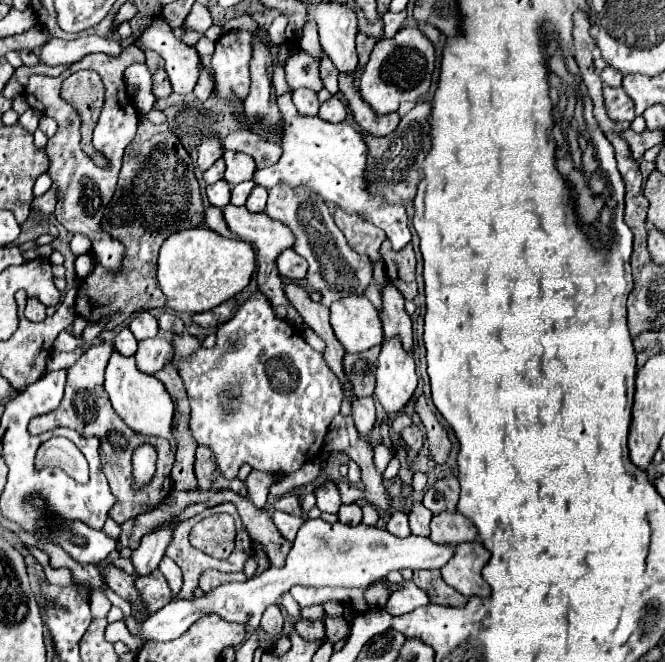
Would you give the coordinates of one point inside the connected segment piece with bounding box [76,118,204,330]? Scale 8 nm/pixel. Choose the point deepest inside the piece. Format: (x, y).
(157, 195)

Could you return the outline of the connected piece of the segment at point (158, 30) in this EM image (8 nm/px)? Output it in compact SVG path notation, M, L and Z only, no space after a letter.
M154 18L152 24L138 38L138 46L156 50L168 70L168 78L176 94L186 96L194 90L196 80L200 76L200 58L196 48L184 44L172 34L172 28L164 22L164 18Z

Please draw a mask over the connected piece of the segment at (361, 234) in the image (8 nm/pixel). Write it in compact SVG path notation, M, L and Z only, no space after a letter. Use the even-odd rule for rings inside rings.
M336 208L334 212L336 226L344 232L350 248L358 254L366 254L372 262L380 262L380 244L384 240L384 232L374 224L368 224L362 216L352 216L344 212L344 208Z

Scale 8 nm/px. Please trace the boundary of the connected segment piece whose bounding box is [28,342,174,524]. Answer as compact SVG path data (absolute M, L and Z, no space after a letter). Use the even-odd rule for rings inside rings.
M108 342L106 344L96 344L96 346L88 348L78 358L78 362L68 368L62 406L56 408L56 410L52 410L52 412L48 412L48 414L42 414L38 418L32 418L30 424L28 424L28 432L30 434L42 434L46 430L54 430L56 426L68 426L72 430L78 430L84 436L86 434L88 436L96 436L100 440L102 470L104 470L104 474L108 478L108 484L110 484L112 494L122 504L122 508L112 508L110 510L110 518L114 522L122 524L122 522L126 522L130 518L136 518L142 512L154 510L166 498L166 494L170 492L168 476L170 476L170 468L174 464L174 456L170 452L168 440L160 440L160 438L154 438L154 436L140 436L138 432L132 432L132 428L128 428L116 416L116 410L112 408L112 404L108 400L108 394L104 392L104 368L108 364L110 352L112 352L112 346ZM86 416L88 416L88 420L86 420ZM142 442L150 442L150 444L154 444L158 448L156 474L154 474L152 482L144 490L132 492L132 488L130 488L130 456L132 456L132 450L136 446L140 446Z

